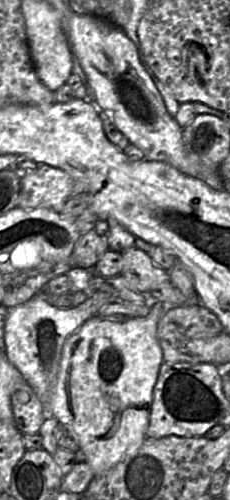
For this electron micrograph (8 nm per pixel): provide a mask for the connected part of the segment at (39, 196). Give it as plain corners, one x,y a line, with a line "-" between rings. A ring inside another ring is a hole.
38,164
33,173
21,179
18,206
25,209
47,208
61,213
70,198
73,182
63,169

